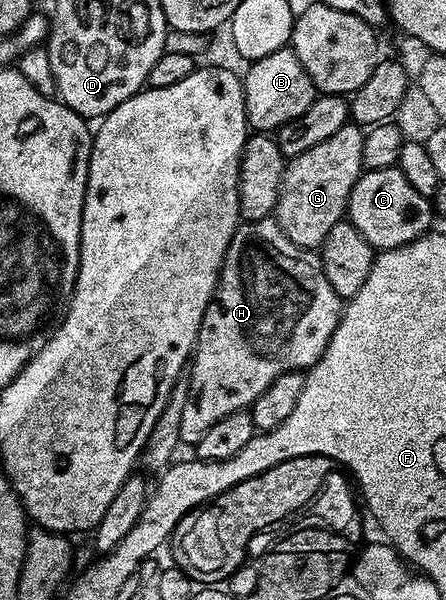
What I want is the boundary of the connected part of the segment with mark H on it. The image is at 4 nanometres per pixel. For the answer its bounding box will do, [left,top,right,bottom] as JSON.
[180,217,344,447]

